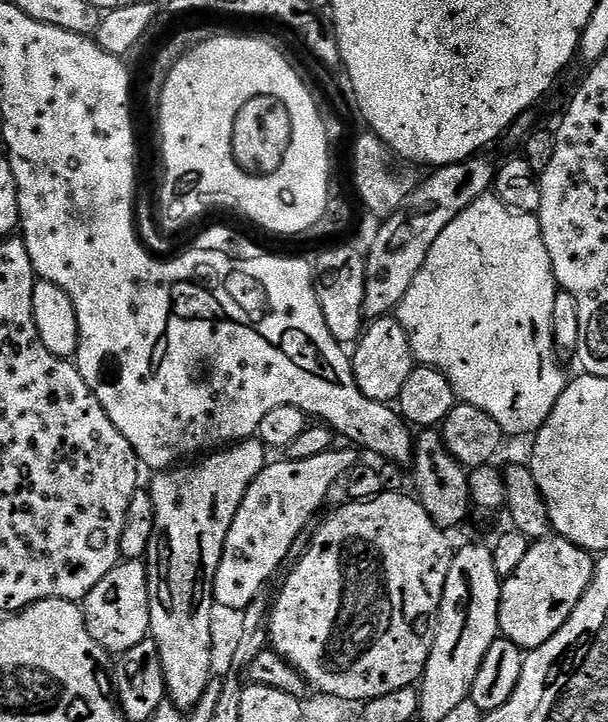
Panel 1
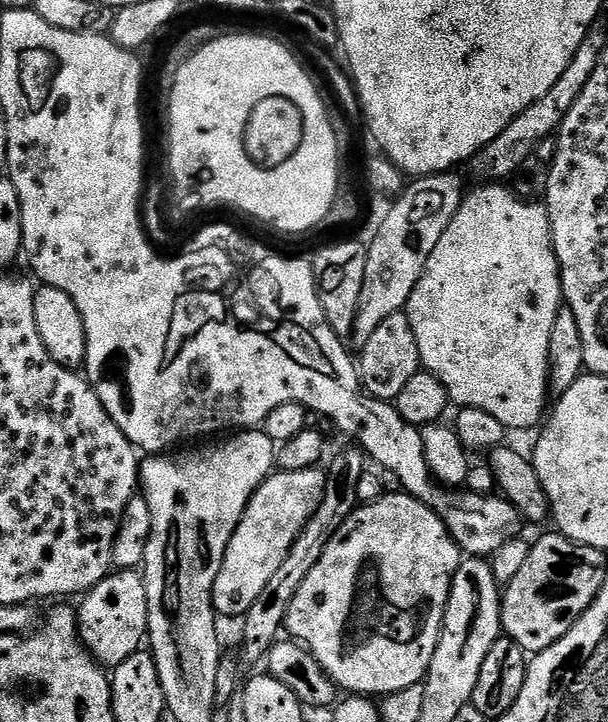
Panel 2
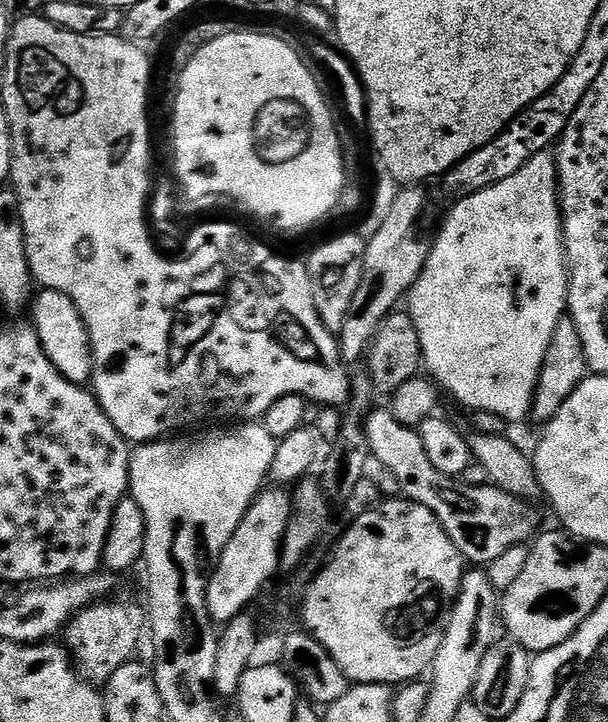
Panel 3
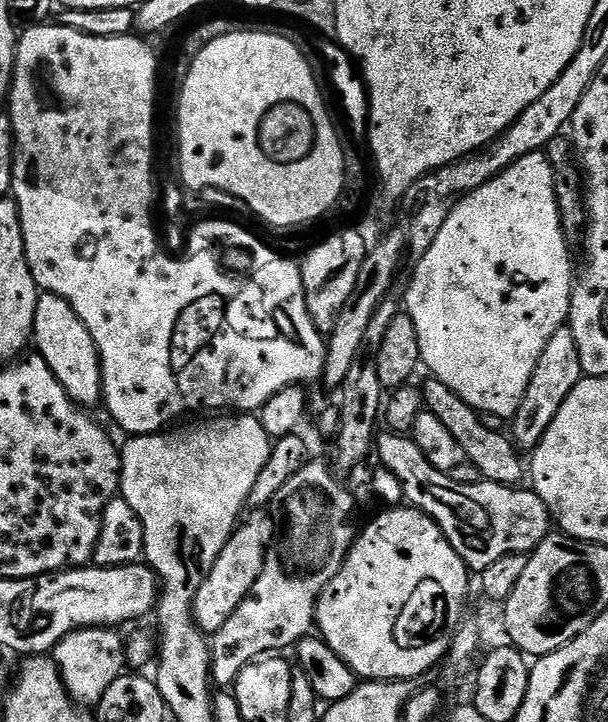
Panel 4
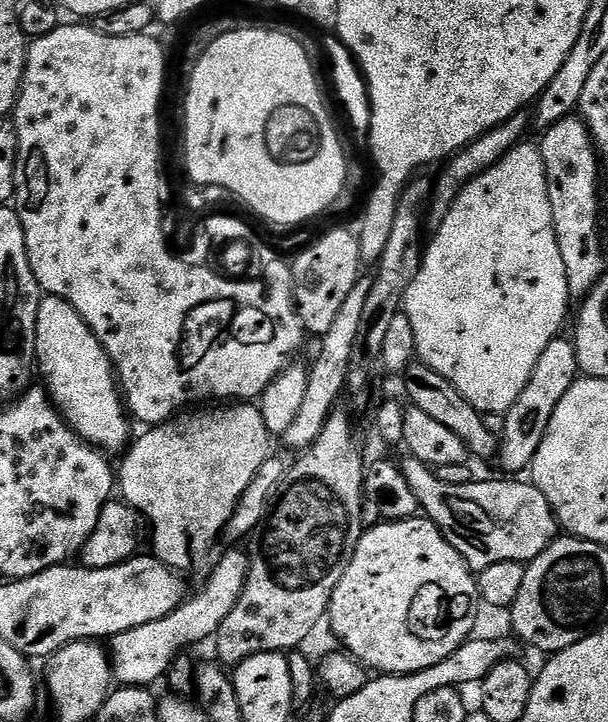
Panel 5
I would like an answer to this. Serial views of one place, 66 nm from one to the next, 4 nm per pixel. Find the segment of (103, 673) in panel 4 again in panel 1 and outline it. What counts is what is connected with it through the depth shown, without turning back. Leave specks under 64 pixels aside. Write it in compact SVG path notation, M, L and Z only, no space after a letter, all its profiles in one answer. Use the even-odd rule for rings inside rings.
M124 560L116 565L94 590L82 601L86 630L90 630L90 638L98 642L110 654L123 654L143 640L149 639L152 627L150 626L150 586L148 585L148 565L144 560Z

